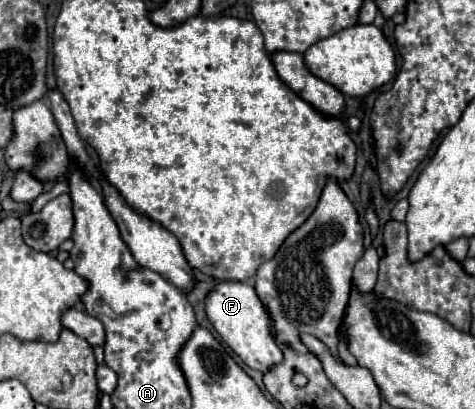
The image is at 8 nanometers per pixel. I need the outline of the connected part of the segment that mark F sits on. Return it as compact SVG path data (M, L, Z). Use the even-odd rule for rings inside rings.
M219 282L205 298L205 312L213 328L225 340L225 344L249 366L267 372L273 364L281 362L283 354L275 344L269 330L269 316L255 292L247 282Z

